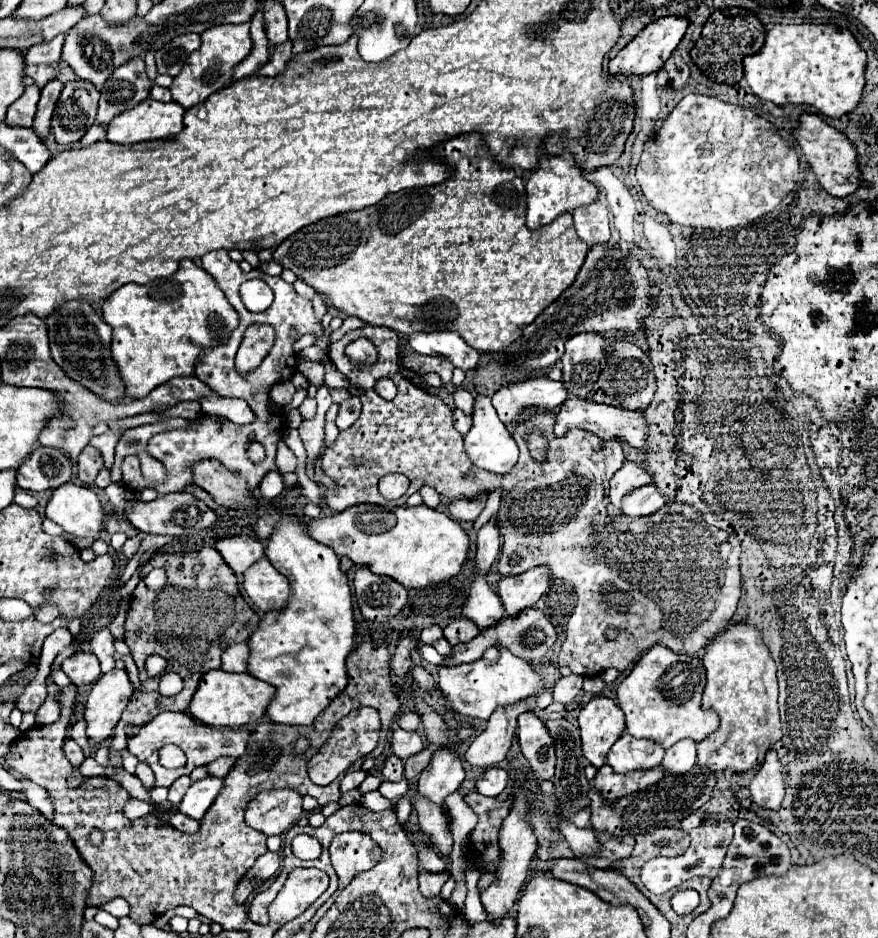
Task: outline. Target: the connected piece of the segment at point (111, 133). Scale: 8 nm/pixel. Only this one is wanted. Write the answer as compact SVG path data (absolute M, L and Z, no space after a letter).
M148 97L136 105L136 109L116 115L116 119L112 119L112 125L108 125L106 139L118 145L164 139L180 133L182 115L184 109L174 101L160 103Z

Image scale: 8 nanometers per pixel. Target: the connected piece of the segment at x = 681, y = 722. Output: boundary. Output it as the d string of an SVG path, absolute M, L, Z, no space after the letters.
M654 645L622 681L620 709L626 717L626 731L640 739L660 741L664 749L684 737L702 741L708 733L718 729L718 715L712 709L702 709L704 681L706 673L698 657L674 653L664 645Z

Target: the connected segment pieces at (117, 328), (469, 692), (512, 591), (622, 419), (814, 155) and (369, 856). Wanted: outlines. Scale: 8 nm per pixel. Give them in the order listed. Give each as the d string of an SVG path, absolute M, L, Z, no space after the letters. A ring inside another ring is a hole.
M192 259L180 261L180 269L164 279L154 279L148 285L128 283L114 291L102 307L104 321L112 327L112 357L120 369L120 375L126 383L126 395L134 399L146 397L160 383L166 383L174 377L194 375L196 357L200 349L222 345L238 325L238 313L228 305L222 289L216 289L212 277L200 269Z
M496 645L496 649L500 651L498 661L478 659L474 663L438 669L438 689L450 701L452 711L466 717L488 719L498 705L512 705L516 701L522 701L530 695L538 695L544 691L544 679L532 669L530 663L512 655L500 645Z
M536 567L516 577L498 581L498 595L504 603L508 617L518 617L524 609L532 607L548 589L548 567Z
M570 397L558 411L556 415L556 425L554 425L554 433L556 435L564 435L568 429L578 427L584 431L592 431L598 437L610 441L610 439L624 439L626 443L630 443L636 449L644 449L646 447L646 439L648 439L648 423L644 419L642 411L626 411L620 407L612 407L612 405L602 405L590 399L580 399L580 397Z
M804 113L800 117L800 125L794 131L794 137L798 145L802 147L806 161L810 163L812 171L816 173L820 185L834 197L848 197L856 193L858 189L858 153L856 147L848 141L844 133L830 127L826 121L822 121L818 115Z
M340 833L330 843L330 859L340 881L338 889L344 889L354 875L372 869L380 861L380 847L364 833Z

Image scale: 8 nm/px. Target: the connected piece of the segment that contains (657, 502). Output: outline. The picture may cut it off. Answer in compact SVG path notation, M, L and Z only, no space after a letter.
M650 483L638 489L632 489L630 493L624 495L622 499L622 511L630 517L640 517L640 515L652 515L656 509L664 505L664 497L660 491Z

